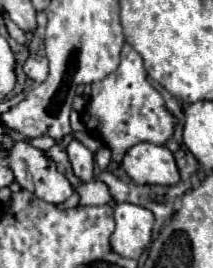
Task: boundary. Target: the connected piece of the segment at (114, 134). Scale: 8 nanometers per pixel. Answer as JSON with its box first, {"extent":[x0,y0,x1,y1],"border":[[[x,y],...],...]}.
{"extent":[82,44,178,164],"border":[[[124,44],[120,52],[120,66],[104,80],[92,84],[90,100],[86,104],[86,112],[82,114],[82,122],[110,148],[112,160],[120,164],[126,148],[132,148],[134,144],[152,142],[164,146],[172,138],[178,120],[166,108],[160,92],[148,82],[140,54],[130,44]]]}

